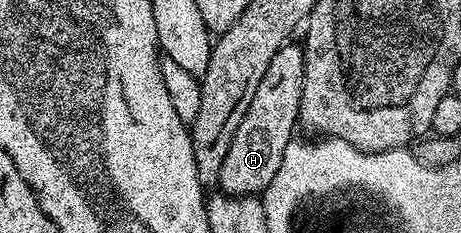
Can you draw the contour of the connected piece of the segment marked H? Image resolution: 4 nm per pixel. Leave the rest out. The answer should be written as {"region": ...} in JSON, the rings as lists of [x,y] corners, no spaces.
{"region":[[[284,44],[276,55],[272,55],[272,63],[268,63],[268,71],[264,71],[264,79],[260,79],[260,87],[256,87],[256,95],[252,95],[252,103],[248,103],[248,111],[244,119],[240,119],[240,127],[236,127],[236,135],[232,135],[232,147],[228,147],[228,155],[224,155],[218,176],[221,192],[229,193],[232,197],[252,197],[265,193],[276,171],[280,171],[280,159],[284,159],[284,151],[295,136],[294,124],[299,124],[302,112],[306,60],[302,54],[303,46],[294,44]]]}

